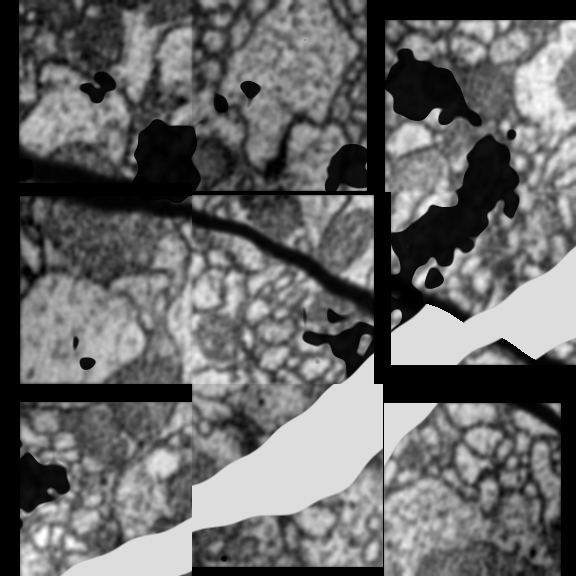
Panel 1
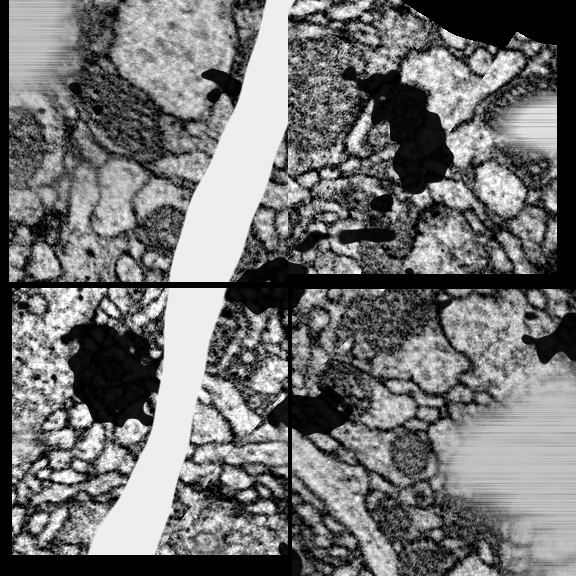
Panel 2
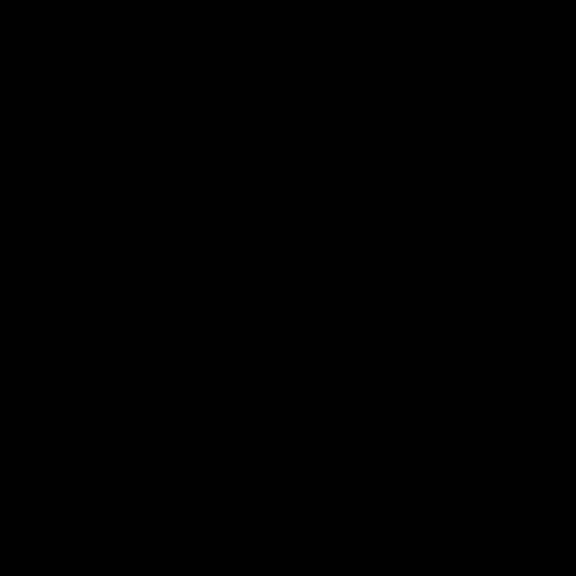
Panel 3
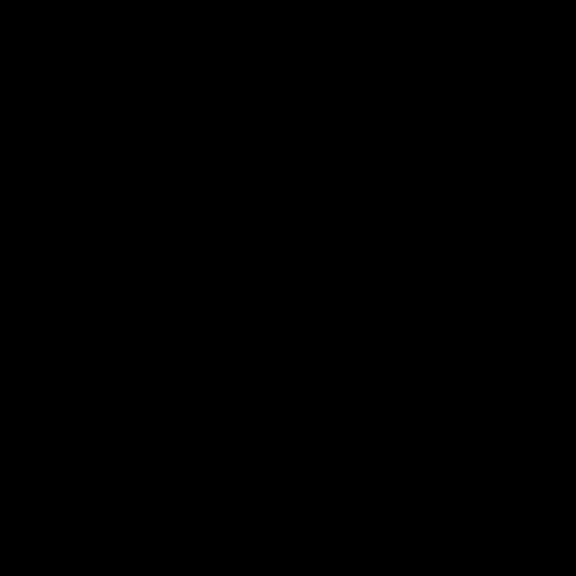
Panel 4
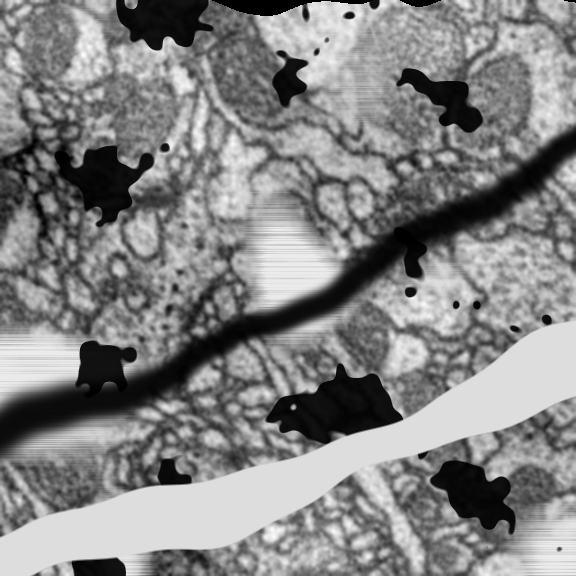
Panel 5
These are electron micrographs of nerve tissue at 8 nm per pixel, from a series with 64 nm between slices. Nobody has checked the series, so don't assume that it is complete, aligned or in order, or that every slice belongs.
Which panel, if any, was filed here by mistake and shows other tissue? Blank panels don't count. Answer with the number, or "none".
none

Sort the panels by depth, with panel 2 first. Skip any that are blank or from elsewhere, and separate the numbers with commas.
2, 5, 1

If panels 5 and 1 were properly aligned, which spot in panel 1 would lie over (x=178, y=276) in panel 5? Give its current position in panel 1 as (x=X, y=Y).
(x=303, y=403)

